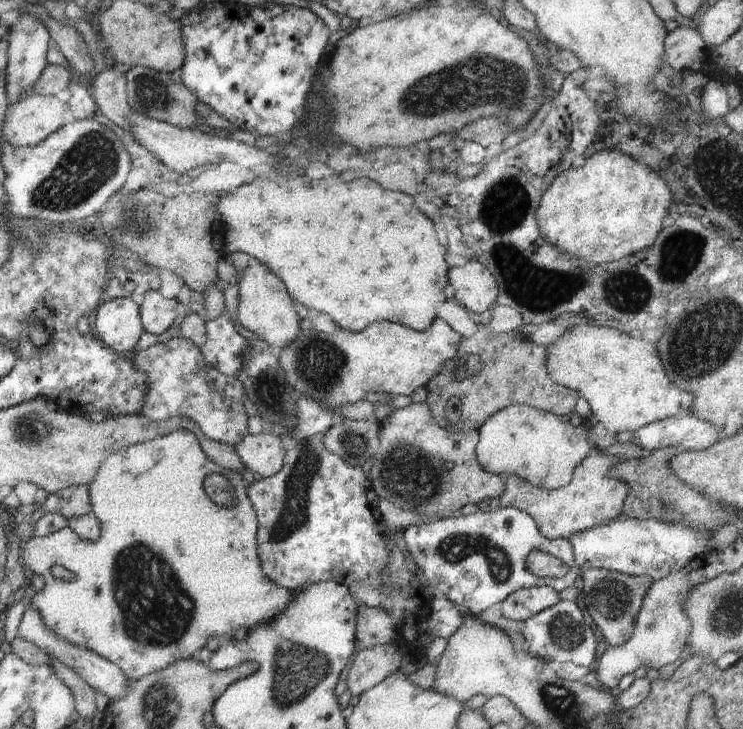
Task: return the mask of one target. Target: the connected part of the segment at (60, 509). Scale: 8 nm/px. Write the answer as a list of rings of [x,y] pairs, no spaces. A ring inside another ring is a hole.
[[[72,486],[50,495],[43,506],[43,511],[48,514],[59,513],[68,521],[92,514],[94,506],[92,506],[92,496],[90,496],[90,486]]]

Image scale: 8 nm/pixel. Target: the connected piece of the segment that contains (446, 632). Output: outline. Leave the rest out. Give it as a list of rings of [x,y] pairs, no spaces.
[[[434,594],[430,628],[444,638],[453,637],[462,628],[462,618],[466,618],[464,610],[458,608],[445,596]]]

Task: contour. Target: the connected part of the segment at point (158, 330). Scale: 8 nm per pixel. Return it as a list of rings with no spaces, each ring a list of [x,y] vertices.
[[[161,290],[145,294],[141,307],[146,333],[161,337],[168,332],[181,315],[178,312],[178,303],[179,299],[166,298]]]

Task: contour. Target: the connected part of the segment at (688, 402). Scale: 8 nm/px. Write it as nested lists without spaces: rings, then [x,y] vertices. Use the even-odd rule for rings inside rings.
[[[582,322],[564,330],[562,338],[546,345],[546,368],[554,382],[580,393],[592,411],[592,420],[615,434],[636,431],[646,424],[676,416],[694,404],[694,396],[674,386],[662,370],[654,342],[632,338],[614,328]]]

